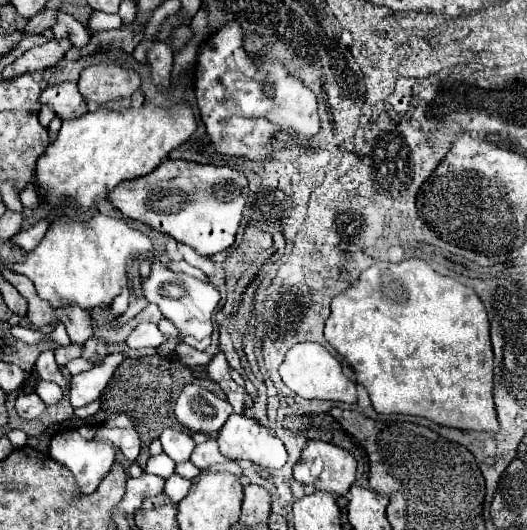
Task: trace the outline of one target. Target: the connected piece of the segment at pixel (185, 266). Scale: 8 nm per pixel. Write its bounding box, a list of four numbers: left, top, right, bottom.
[166,260,206,281]

